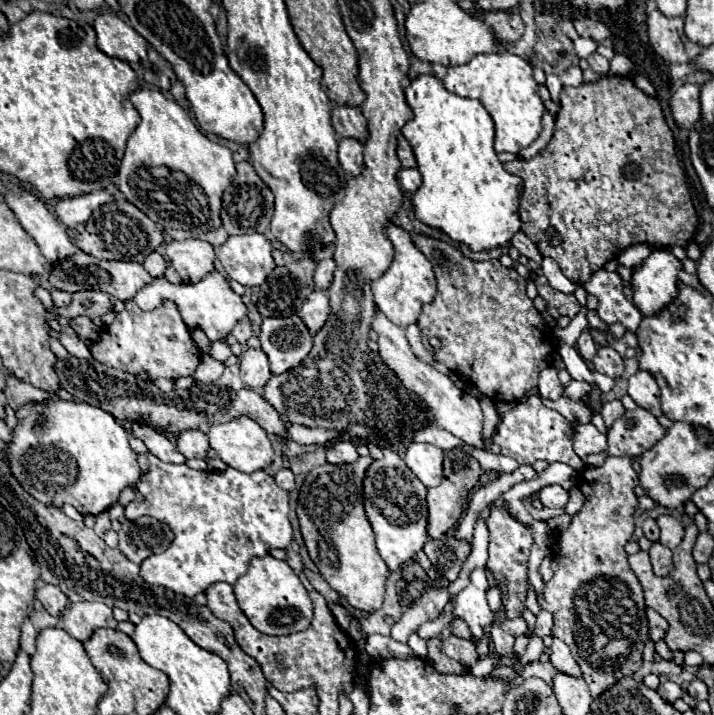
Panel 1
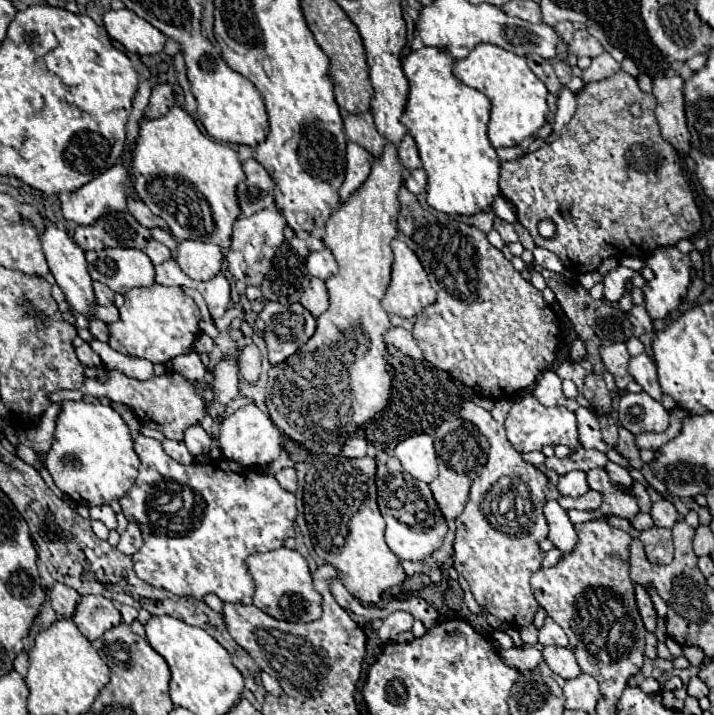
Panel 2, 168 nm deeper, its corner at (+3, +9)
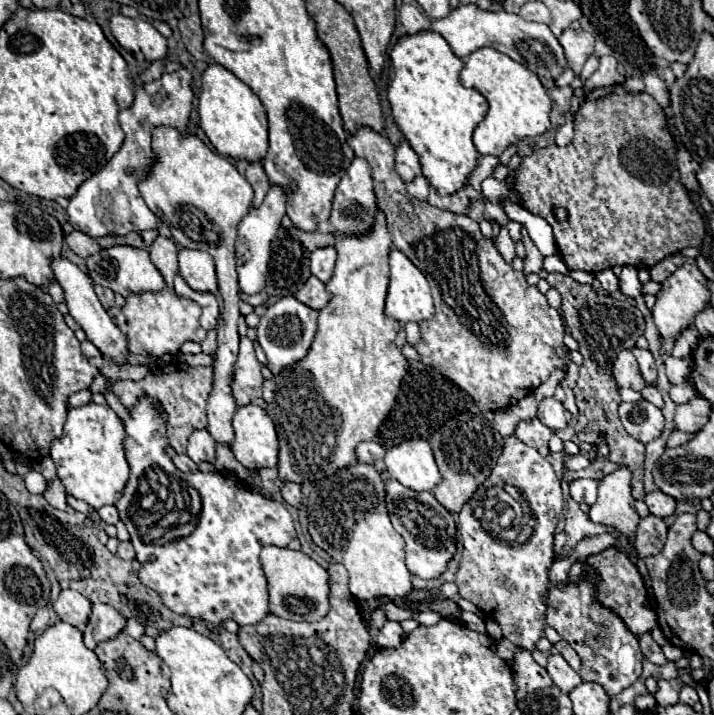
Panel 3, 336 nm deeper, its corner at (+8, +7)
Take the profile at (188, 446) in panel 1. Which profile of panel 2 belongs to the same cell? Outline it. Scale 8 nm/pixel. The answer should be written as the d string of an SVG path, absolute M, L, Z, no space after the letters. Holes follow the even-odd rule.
M191 425L185 429L185 437L183 443L187 445L189 453L199 457L199 455L207 455L209 449L213 447L213 441L209 439L209 435L203 431L201 425Z

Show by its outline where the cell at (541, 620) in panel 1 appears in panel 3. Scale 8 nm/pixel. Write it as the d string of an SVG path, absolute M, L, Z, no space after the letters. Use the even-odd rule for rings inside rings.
M558 641L556 645L554 645L554 649L558 649L560 651L560 655L572 665L572 669L574 671L580 671L580 667L582 667L582 663L580 663L580 657L578 657L578 653L566 643L566 641Z

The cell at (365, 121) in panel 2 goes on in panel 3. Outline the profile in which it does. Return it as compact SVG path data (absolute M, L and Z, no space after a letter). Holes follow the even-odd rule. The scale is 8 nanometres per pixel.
M362 127L356 135L348 137L348 145L354 149L356 157L366 159L372 167L378 209L386 215L394 247L400 249L430 281L436 315L430 321L420 321L422 339L416 343L420 361L432 365L464 389L480 411L500 411L516 405L556 369L568 369L570 351L564 345L566 331L560 313L548 305L546 295L526 283L524 273L514 271L512 265L502 259L496 245L482 235L478 223L468 215L438 209L428 201L416 201L408 195L406 185L394 169L394 145L386 135Z

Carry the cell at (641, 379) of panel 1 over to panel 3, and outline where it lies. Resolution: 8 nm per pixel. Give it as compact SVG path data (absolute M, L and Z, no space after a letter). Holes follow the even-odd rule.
M634 347L632 353L638 359L638 365L640 365L640 371L642 371L644 379L648 383L654 383L656 381L656 361L654 361L652 353L648 349L640 349L640 347Z

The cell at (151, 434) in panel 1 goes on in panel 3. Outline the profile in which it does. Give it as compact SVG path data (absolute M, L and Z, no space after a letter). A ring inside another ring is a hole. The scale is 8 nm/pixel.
M174 455L174 465L180 469L180 471L198 471L198 465L188 457L188 455Z

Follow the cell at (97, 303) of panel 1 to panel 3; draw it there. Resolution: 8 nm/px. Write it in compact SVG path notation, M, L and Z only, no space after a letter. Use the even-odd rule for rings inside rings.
M96 285L96 295L98 295L98 299L100 299L100 303L102 303L104 309L114 307L114 293L112 293L112 289Z

